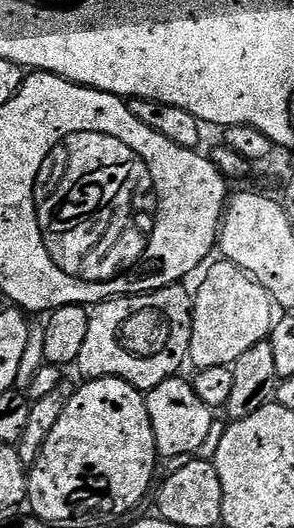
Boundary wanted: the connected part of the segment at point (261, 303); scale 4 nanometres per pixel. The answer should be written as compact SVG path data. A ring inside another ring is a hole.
M226 260L219 263L208 272L199 286L199 291L194 291L193 305L191 307L191 352L189 362L195 370L217 368L218 366L234 366L248 348L253 344L268 341L273 325L273 303L270 296L261 288L261 284L252 278L247 271L235 266Z

